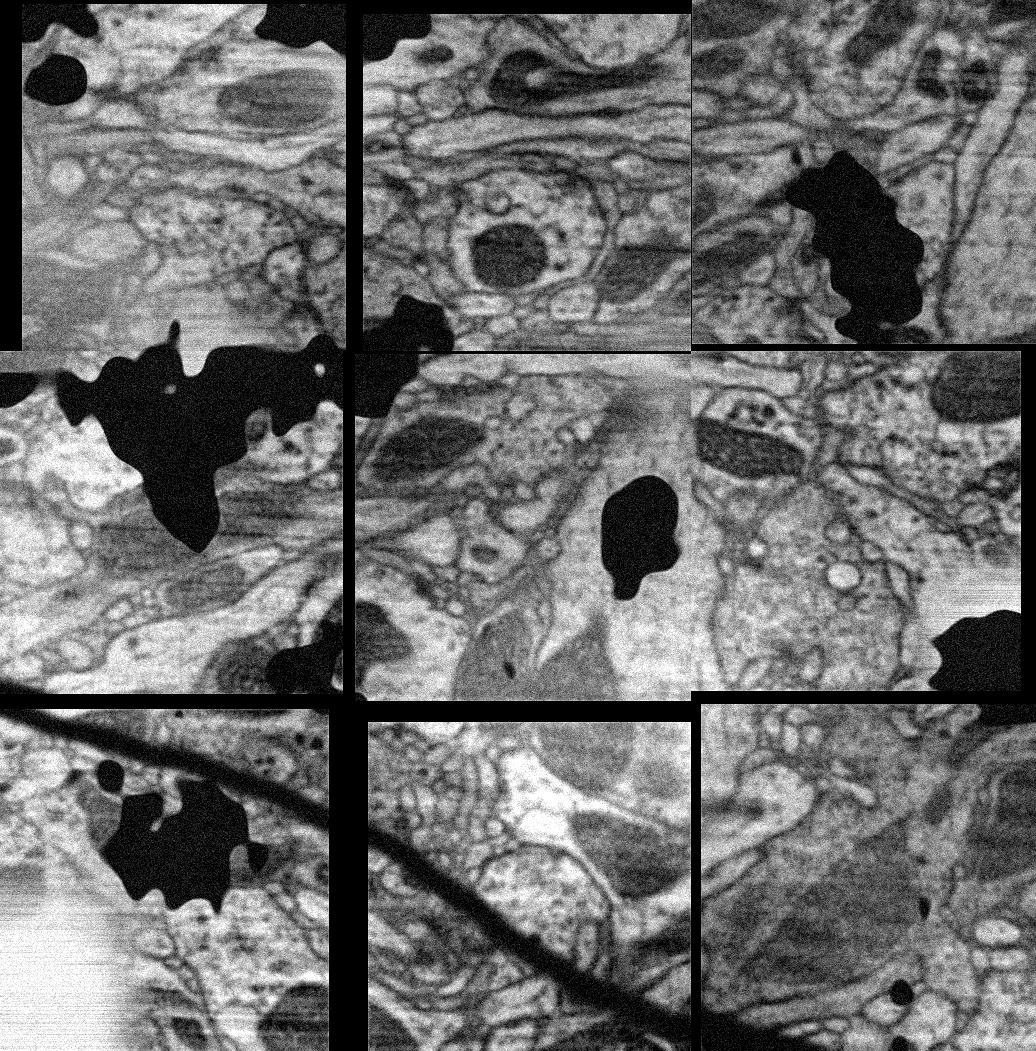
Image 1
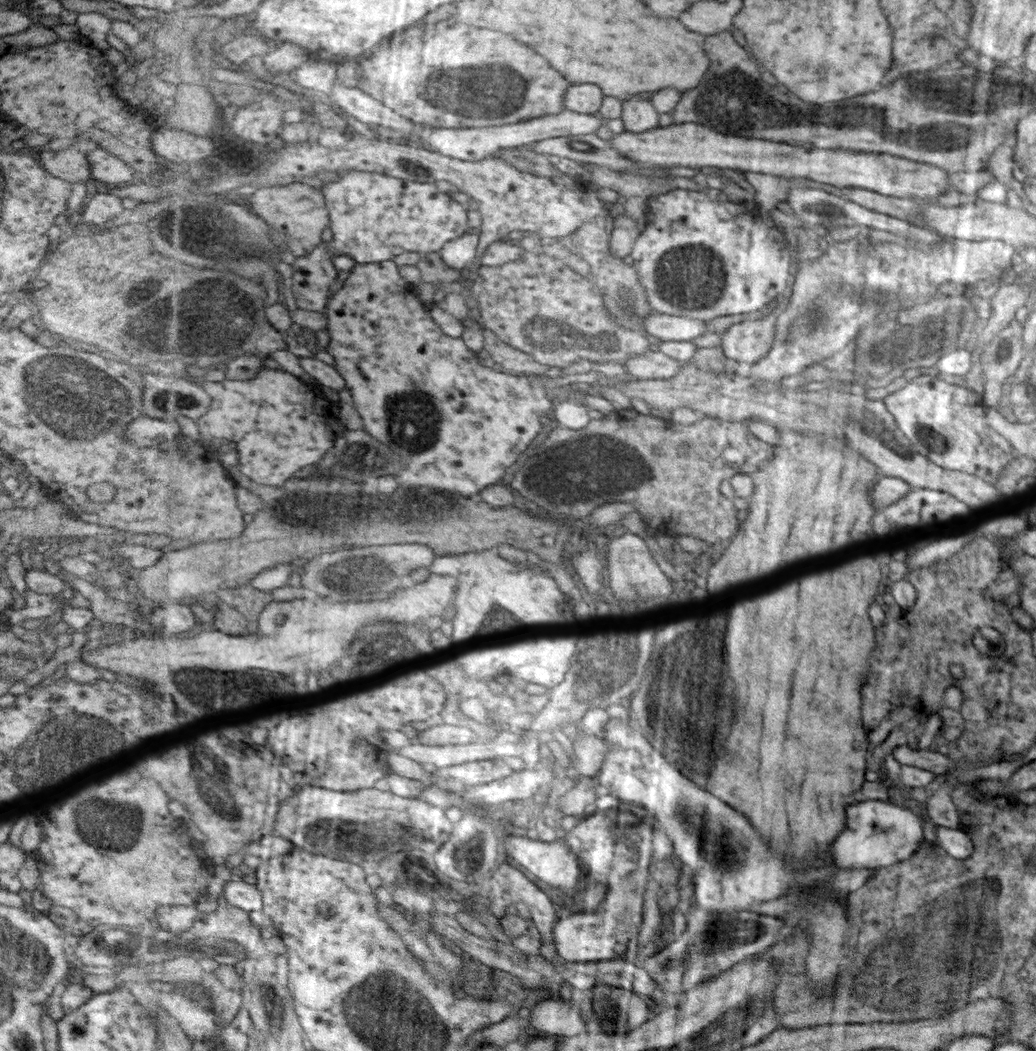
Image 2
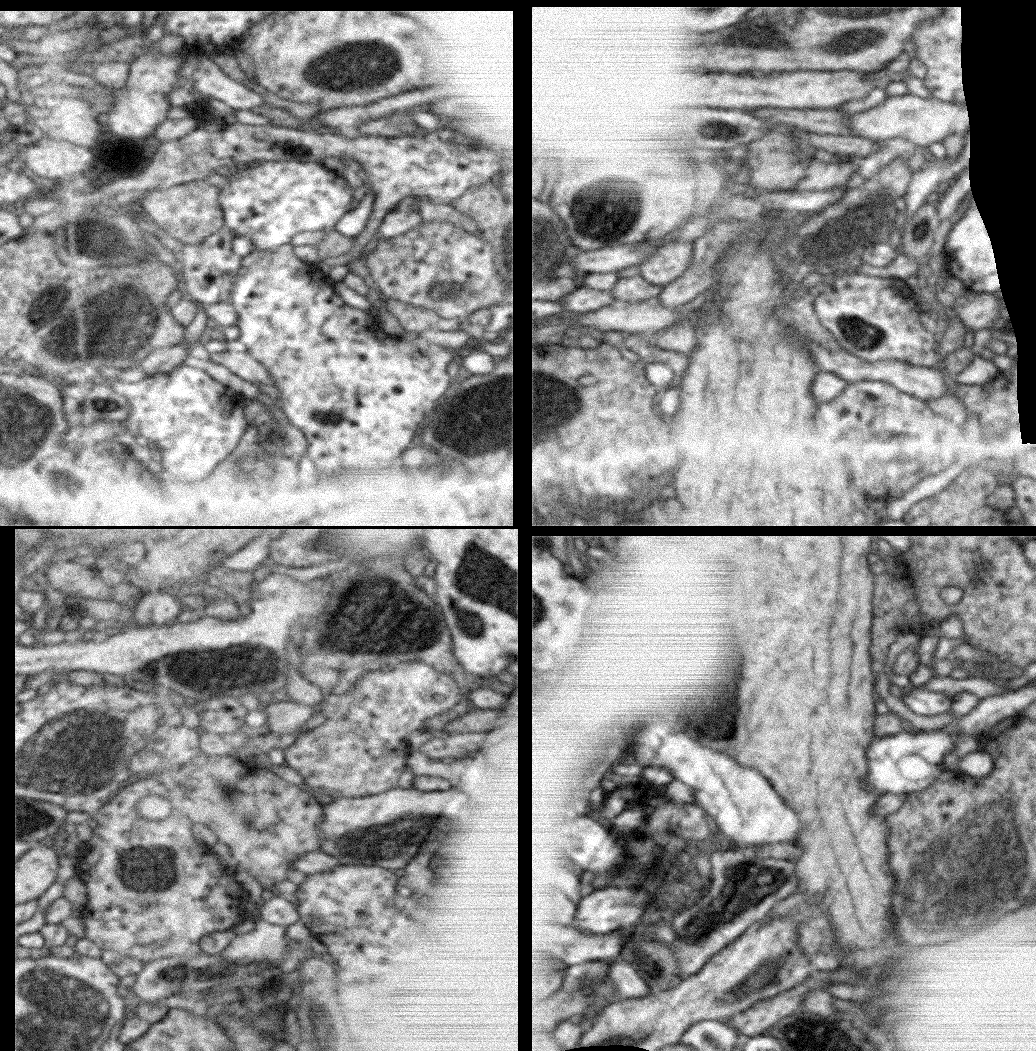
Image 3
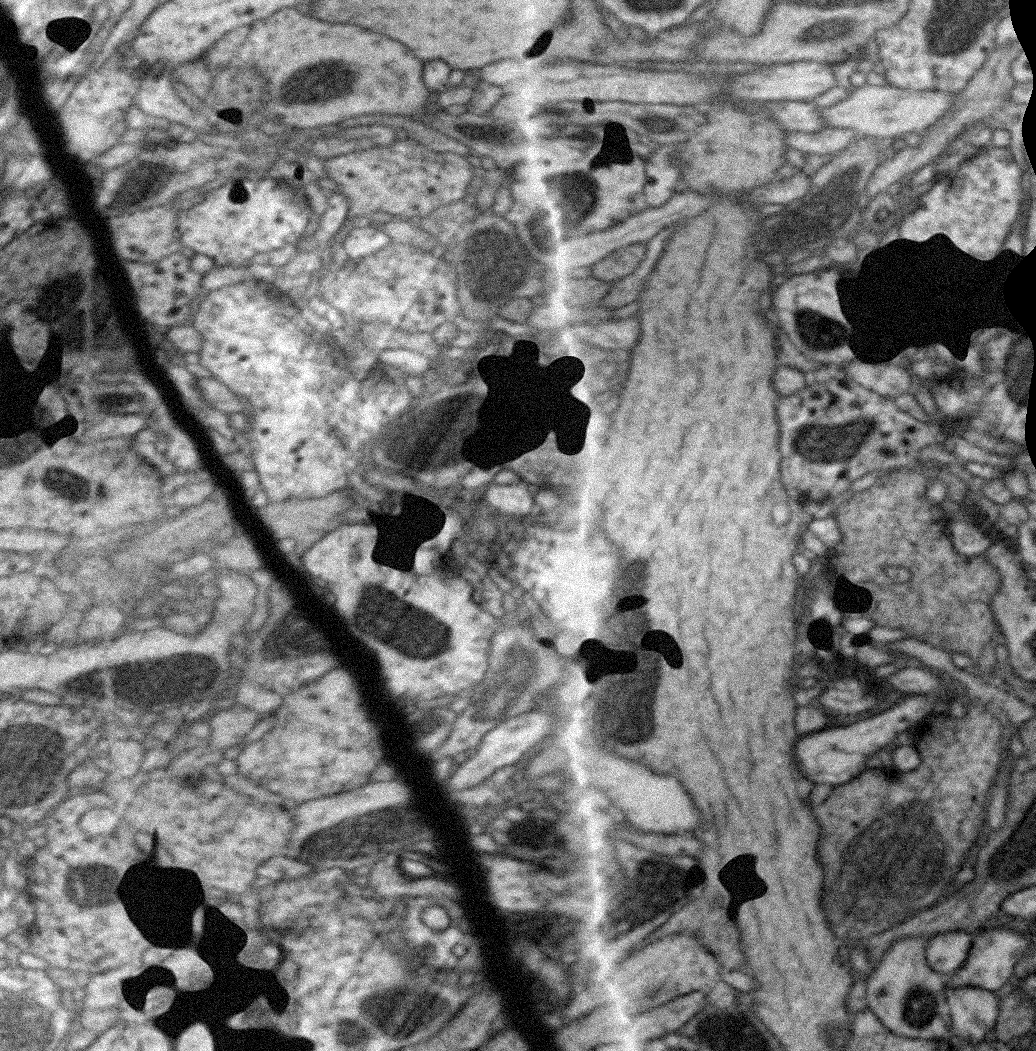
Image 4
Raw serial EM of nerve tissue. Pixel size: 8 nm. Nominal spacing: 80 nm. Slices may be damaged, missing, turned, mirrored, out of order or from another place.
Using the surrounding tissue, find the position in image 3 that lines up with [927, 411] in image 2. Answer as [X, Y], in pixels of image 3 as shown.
[851, 305]

